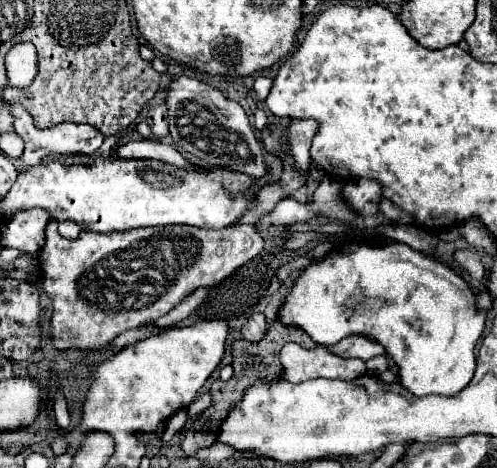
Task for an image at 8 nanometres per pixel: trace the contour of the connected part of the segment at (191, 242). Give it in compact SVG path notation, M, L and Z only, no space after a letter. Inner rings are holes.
M48 221L46 243L38 259L42 267L42 287L54 303L52 343L58 349L106 347L118 333L166 315L176 303L182 301L182 297L190 295L194 289L218 285L264 249L264 239L252 225L232 225L220 231L198 229L190 225L144 227L134 231L126 229L120 233L82 231L76 241L64 239L56 227L56 221Z

